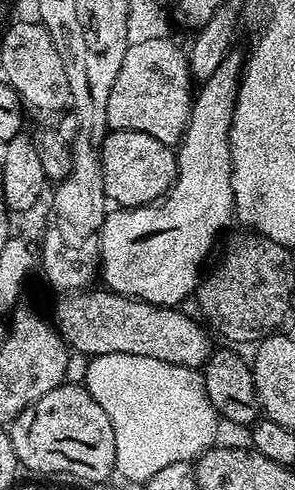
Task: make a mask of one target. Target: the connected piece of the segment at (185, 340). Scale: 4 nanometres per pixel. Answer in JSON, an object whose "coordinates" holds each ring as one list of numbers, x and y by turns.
{"coordinates":[[108,290,93,291,62,295,51,315,58,334,74,352,82,352,88,358,103,354,139,354,159,358,159,362,200,369,214,351,215,344,209,341,206,325,196,324,180,307,148,304]]}

